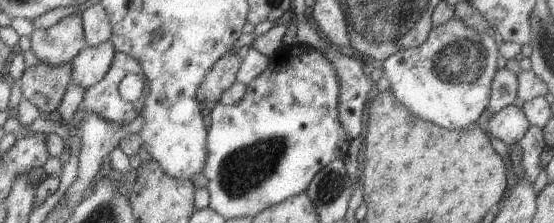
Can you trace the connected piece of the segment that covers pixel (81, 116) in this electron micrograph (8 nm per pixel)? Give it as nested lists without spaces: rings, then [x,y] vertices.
[[[119,51],[117,53],[117,58],[115,58],[115,64],[113,64],[113,68],[111,68],[109,74],[105,76],[105,80],[95,86],[92,86],[91,88],[88,88],[85,102],[83,102],[81,106],[82,109],[79,110],[77,118],[75,118],[73,122],[65,122],[64,119],[61,119],[58,116],[56,116],[56,119],[61,120],[61,124],[69,126],[69,130],[71,130],[73,137],[77,136],[77,132],[83,132],[83,126],[85,126],[85,116],[87,116],[89,112],[97,112],[99,116],[103,116],[103,118],[107,118],[107,120],[111,120],[111,122],[119,122],[119,124],[133,124],[133,122],[135,122],[135,120],[137,120],[137,118],[139,118],[145,110],[147,100],[143,102],[143,100],[137,99],[137,102],[131,102],[123,98],[123,94],[121,94],[121,82],[123,82],[129,74],[138,74],[143,78],[143,80],[148,79],[140,60],[137,60],[130,54]]]

